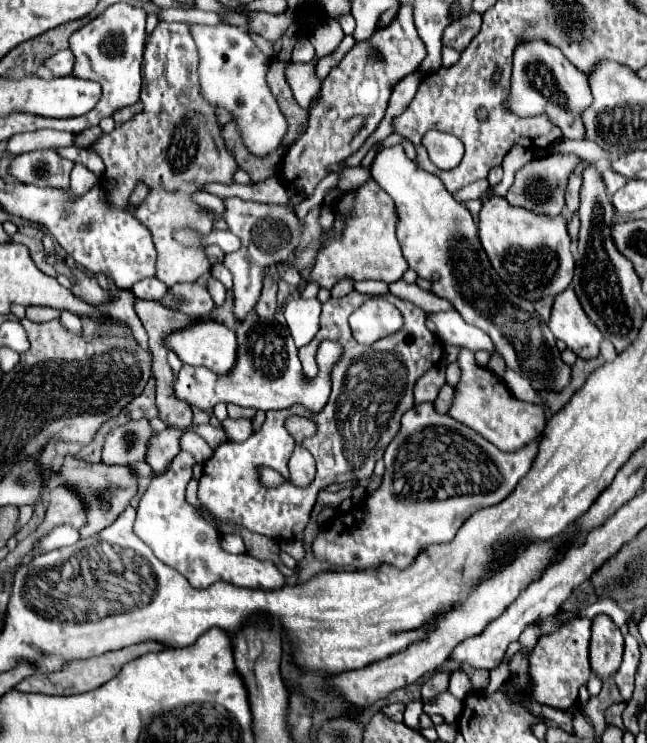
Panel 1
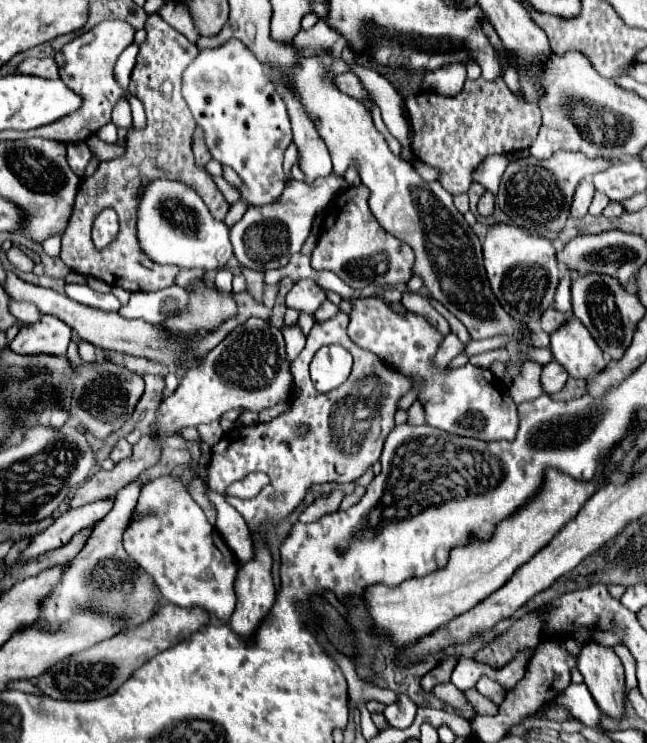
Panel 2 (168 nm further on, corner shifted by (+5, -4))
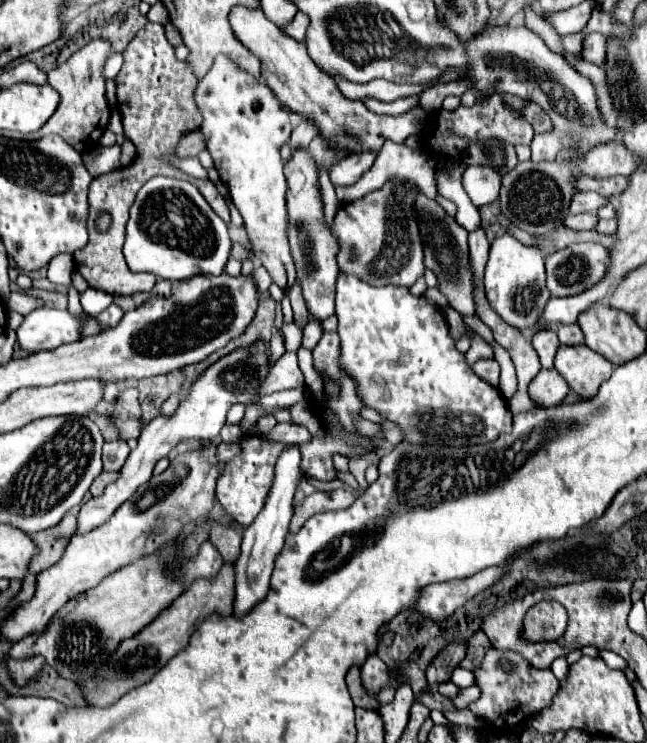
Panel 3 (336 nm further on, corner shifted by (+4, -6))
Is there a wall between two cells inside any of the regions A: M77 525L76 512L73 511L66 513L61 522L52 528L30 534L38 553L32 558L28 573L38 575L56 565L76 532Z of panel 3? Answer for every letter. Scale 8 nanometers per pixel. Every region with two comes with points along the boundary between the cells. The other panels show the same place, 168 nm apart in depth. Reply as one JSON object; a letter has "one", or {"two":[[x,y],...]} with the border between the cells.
{"A":"one"}

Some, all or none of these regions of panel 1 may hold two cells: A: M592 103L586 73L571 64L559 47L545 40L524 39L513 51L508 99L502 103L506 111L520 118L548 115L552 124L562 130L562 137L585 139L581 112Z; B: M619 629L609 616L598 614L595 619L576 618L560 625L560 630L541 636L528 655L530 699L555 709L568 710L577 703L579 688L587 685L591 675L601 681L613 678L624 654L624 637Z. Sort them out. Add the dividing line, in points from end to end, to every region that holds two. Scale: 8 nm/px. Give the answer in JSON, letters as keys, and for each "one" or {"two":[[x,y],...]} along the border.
{"A":"one","B":{"two":[[592,619],[588,645],[589,669],[592,674]]}}

